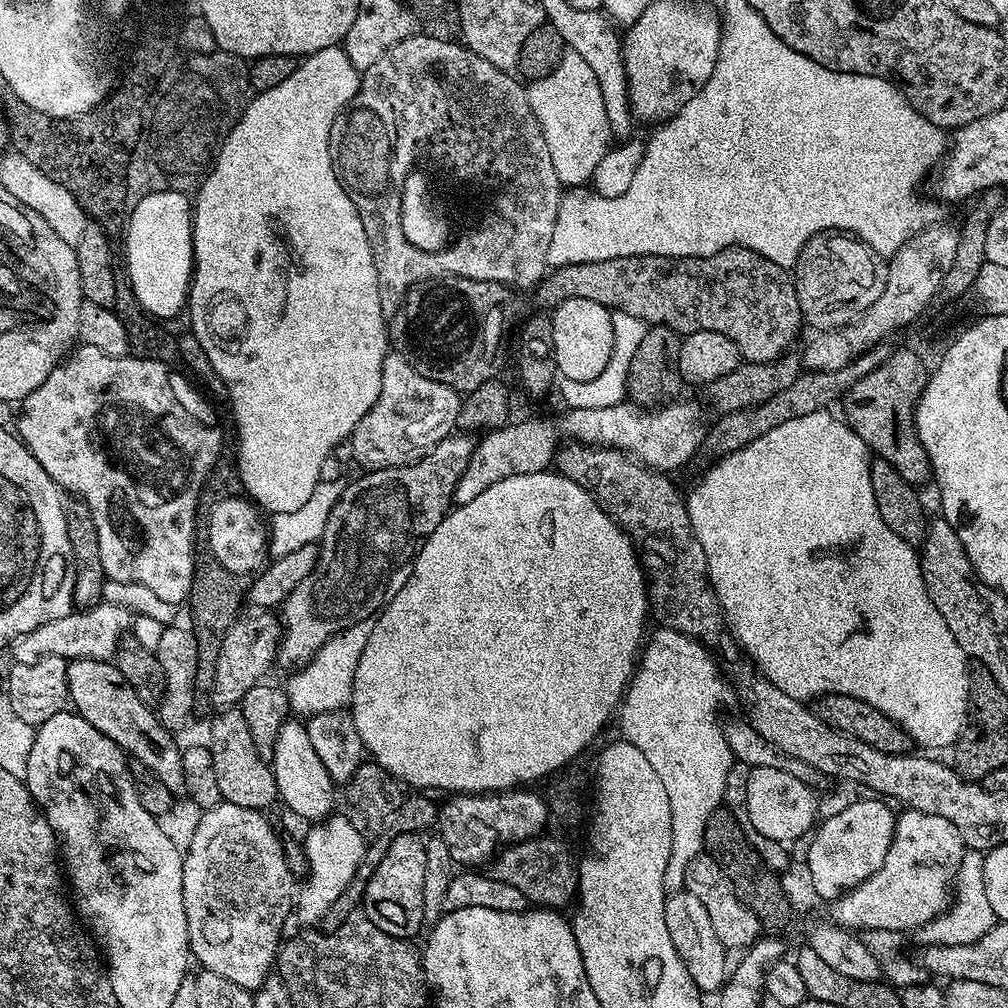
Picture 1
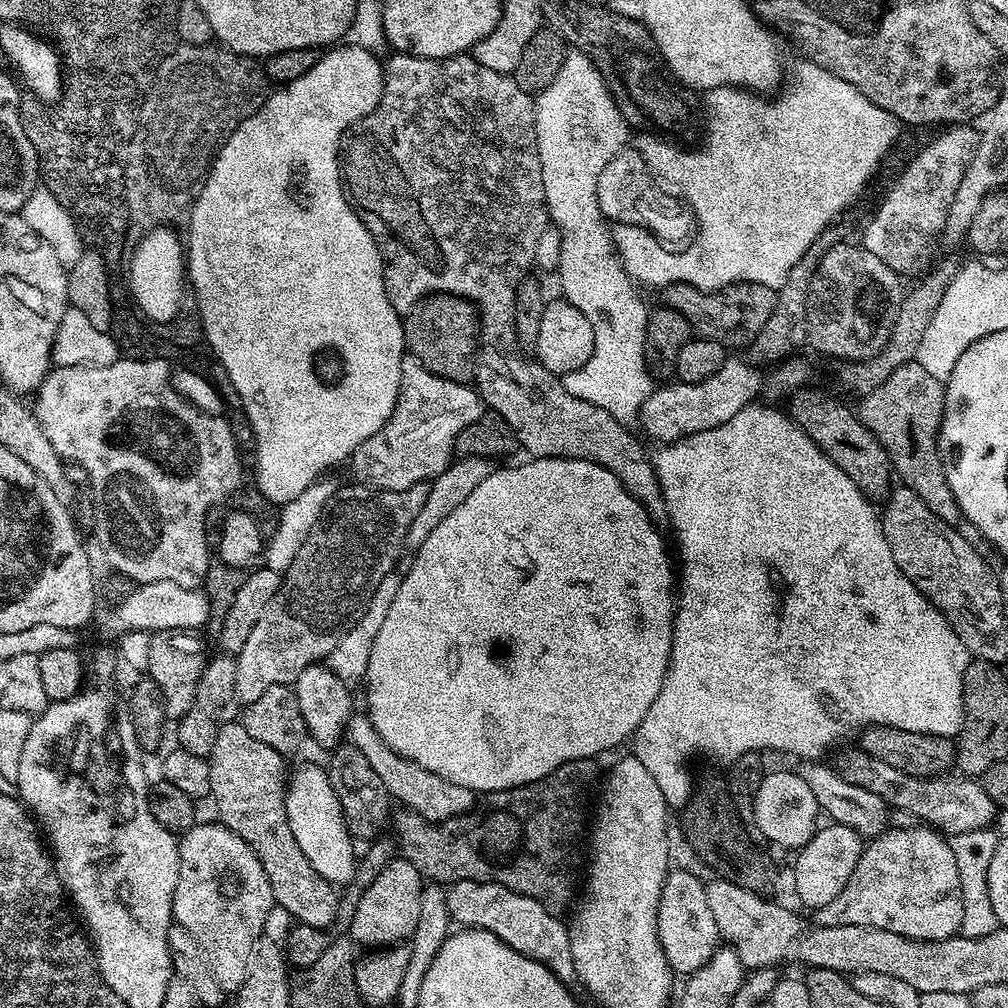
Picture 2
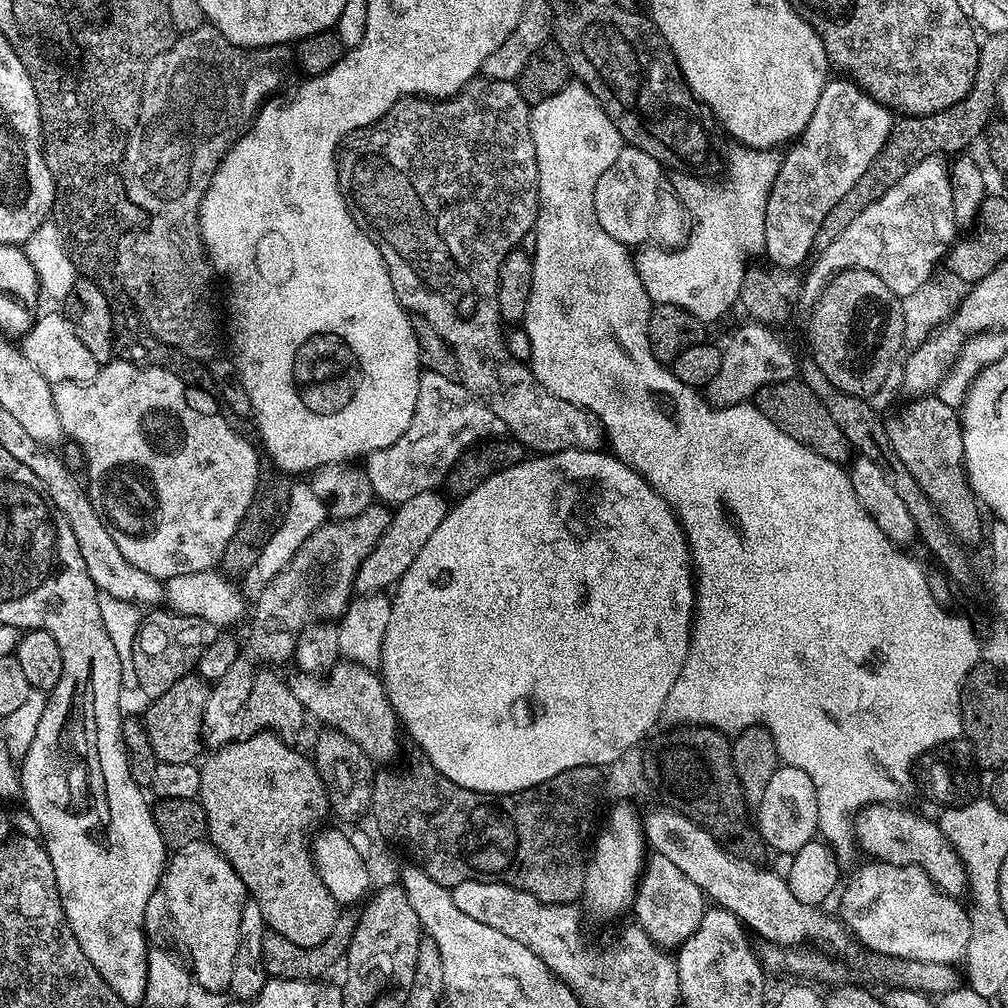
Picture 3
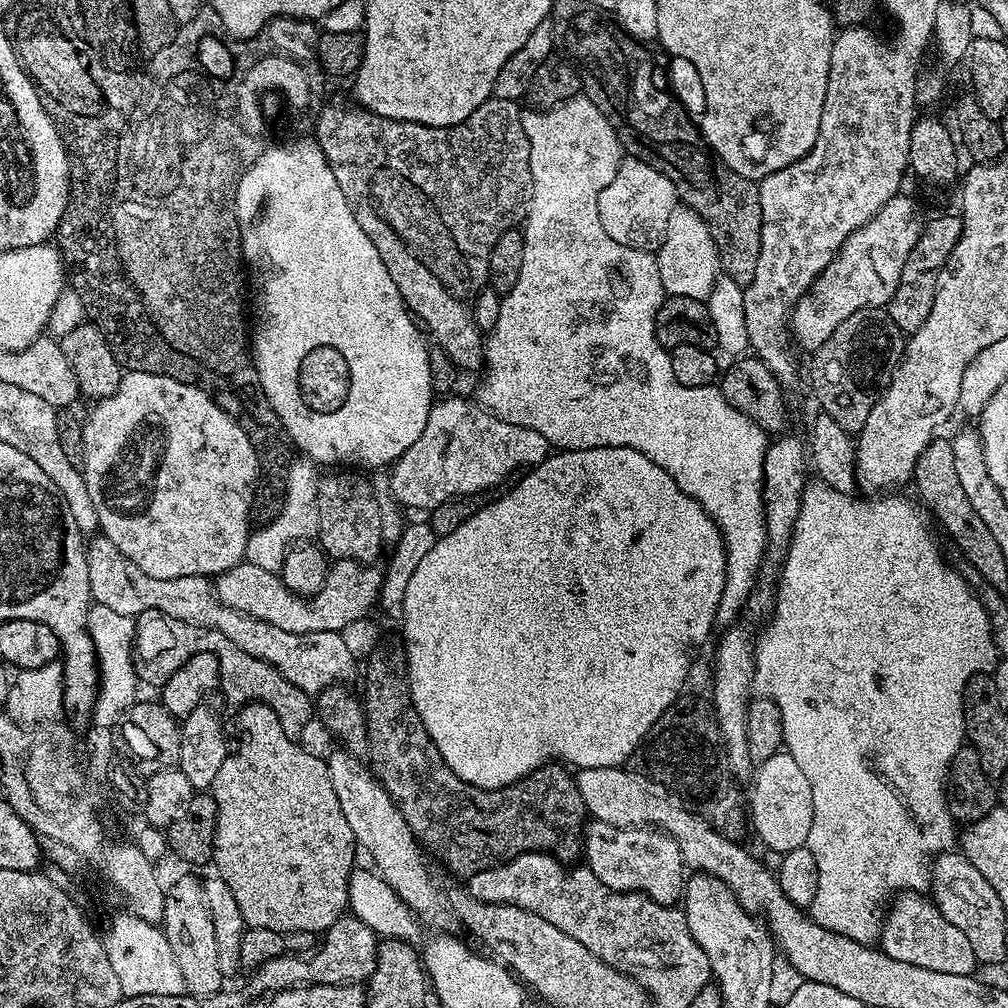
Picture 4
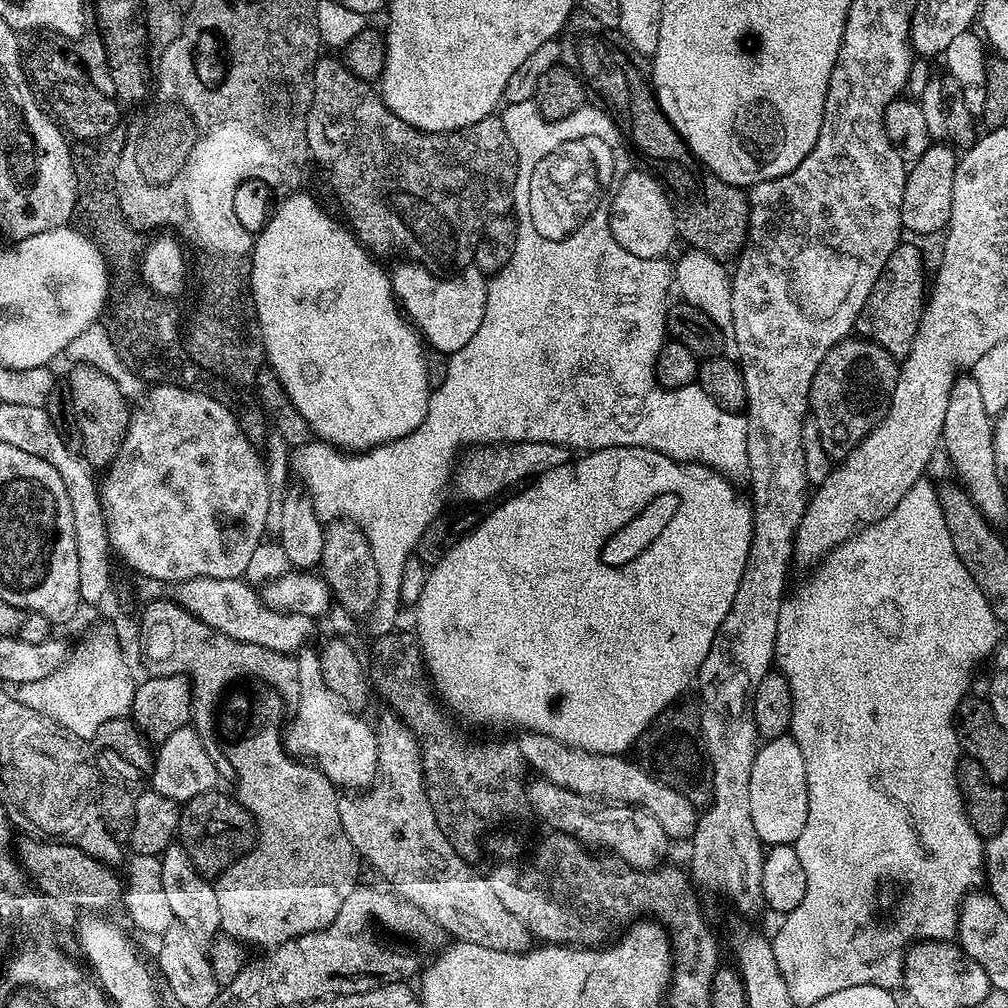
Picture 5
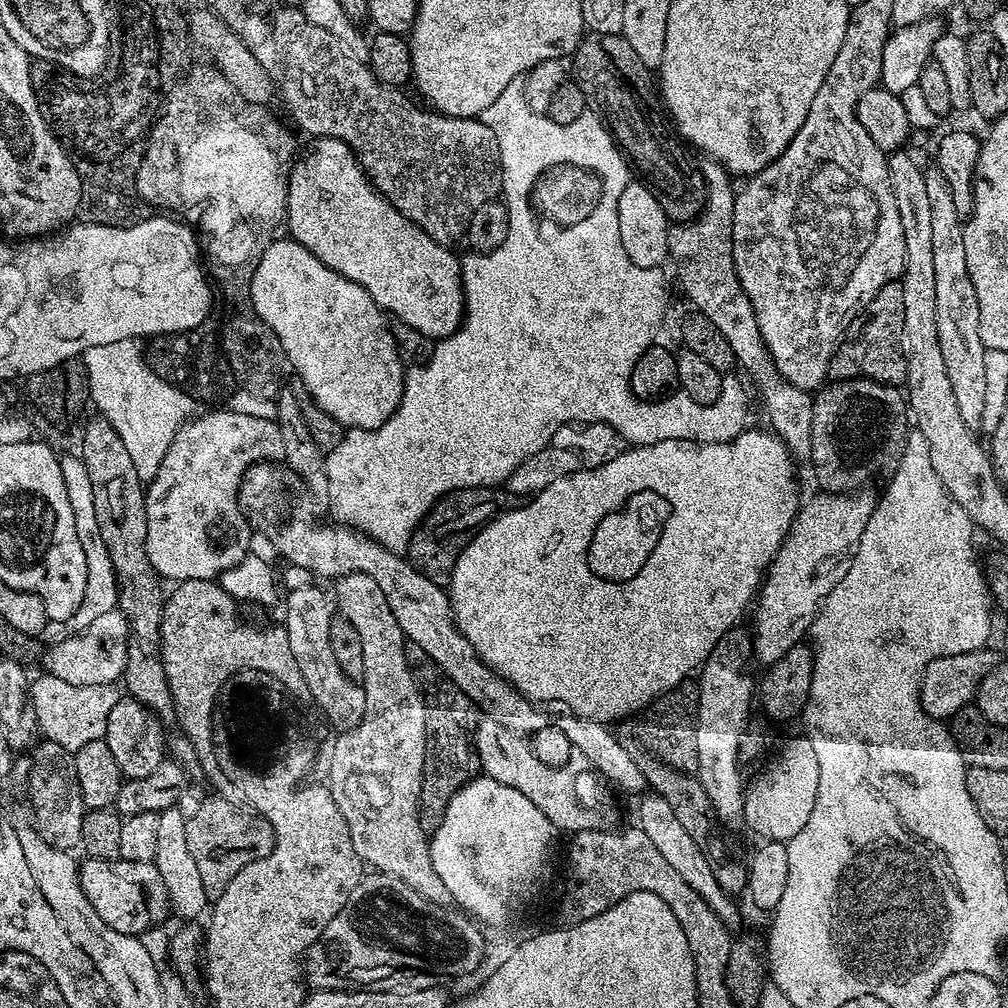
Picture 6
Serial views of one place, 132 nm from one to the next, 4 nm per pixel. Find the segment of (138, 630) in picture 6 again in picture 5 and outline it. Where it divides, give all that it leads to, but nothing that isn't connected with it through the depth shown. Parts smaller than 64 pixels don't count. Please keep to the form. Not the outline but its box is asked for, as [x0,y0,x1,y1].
[66,363,130,470]

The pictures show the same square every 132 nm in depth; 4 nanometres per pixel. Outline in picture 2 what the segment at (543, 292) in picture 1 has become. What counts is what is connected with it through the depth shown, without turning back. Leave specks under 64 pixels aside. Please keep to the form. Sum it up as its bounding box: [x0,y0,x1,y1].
[662,283,777,350]

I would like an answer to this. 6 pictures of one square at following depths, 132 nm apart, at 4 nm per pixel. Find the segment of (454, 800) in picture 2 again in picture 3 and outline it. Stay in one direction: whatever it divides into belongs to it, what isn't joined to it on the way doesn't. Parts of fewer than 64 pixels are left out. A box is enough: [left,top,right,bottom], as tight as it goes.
[287,659,402,762]

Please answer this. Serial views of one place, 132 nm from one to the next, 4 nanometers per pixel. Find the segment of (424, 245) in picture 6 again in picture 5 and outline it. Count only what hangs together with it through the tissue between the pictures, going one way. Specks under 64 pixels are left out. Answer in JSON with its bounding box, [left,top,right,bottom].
[390,261,487,356]

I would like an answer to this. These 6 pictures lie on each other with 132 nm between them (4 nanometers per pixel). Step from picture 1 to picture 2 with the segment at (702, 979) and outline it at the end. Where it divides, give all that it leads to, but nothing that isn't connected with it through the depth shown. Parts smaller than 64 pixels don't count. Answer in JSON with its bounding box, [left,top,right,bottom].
[658,868,722,978]

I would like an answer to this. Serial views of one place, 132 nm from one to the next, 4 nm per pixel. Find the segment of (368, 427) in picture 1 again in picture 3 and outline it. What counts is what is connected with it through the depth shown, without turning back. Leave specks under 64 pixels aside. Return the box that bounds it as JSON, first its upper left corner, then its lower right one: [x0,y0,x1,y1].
[362,370,505,506]

